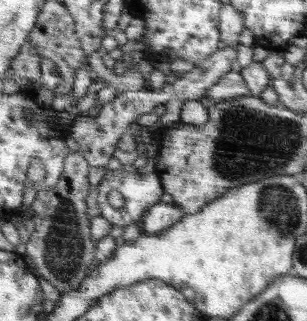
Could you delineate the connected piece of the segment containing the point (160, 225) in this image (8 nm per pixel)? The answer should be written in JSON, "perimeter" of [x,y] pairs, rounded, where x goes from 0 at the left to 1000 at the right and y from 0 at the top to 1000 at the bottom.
{"perimeter":[[[567,632],[502,636],[485,660],[472,664],[463,685],[463,729],[472,735],[511,735],[518,726],[560,707],[599,676],[599,651]]]}

